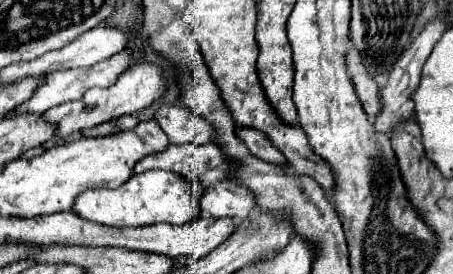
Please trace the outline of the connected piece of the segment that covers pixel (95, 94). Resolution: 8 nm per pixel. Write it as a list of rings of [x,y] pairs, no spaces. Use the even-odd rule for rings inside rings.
[[[138,64],[138,66],[128,68],[124,74],[120,74],[116,84],[112,84],[108,88],[92,88],[80,100],[66,102],[66,104],[60,104],[60,106],[48,110],[42,116],[42,120],[54,124],[56,138],[68,138],[74,132],[82,132],[90,126],[98,126],[102,122],[116,120],[124,114],[134,114],[142,108],[148,108],[154,100],[158,100],[162,96],[162,92],[164,92],[164,80],[160,76],[160,68],[154,64]]]

